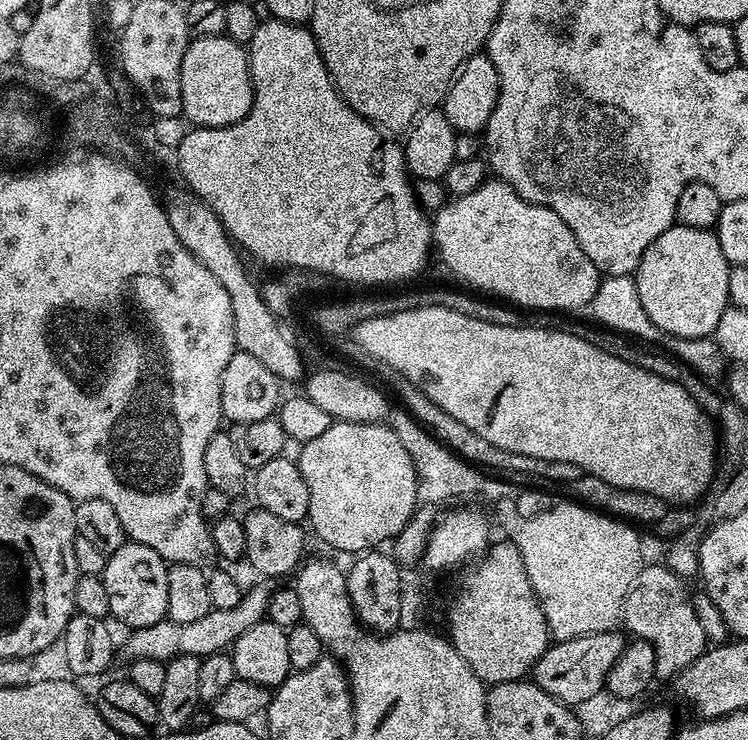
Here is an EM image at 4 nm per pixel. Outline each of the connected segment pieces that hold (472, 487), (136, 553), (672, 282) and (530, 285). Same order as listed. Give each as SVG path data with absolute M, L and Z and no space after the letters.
M394 406L391 407L389 409L389 414L388 414L388 419L387 419L387 424L390 428L392 428L393 430L395 430L395 433L397 434L398 438L402 440L402 446L406 447L406 452L408 454L410 454L411 456L411 461L414 462L415 464L415 470L416 470L416 479L419 482L419 488L416 491L416 495L417 495L417 501L419 503L422 503L423 505L426 506L437 506L436 504L440 503L440 502L446 502L448 500L452 500L454 498L458 498L460 496L468 496L472 493L474 494L482 494L484 497L487 498L487 500L496 505L496 506L502 506L504 508L508 507L508 509L512 510L515 509L516 507L516 502L518 500L518 498L520 497L520 493L521 493L521 487L520 486L516 486L506 480L506 478L500 478L500 479L504 479L504 480L498 480L496 478L488 478L486 475L477 465L472 465L471 463L469 463L468 461L462 459L459 455L457 455L451 448L447 448L445 447L445 445L443 443L441 443L432 433L428 432L428 430L426 428L424 428L424 426L422 424L420 424L420 422L418 420L416 420L416 418L414 416L412 416L412 414L410 412L408 412L407 409L404 409L403 407L400 406Z
M126 542L108 556L102 573L106 594L110 598L111 619L121 620L125 629L154 626L168 615L166 610L166 574L168 564L150 546Z
M675 223L658 238L654 238L652 245L642 254L634 279L646 314L665 337L698 339L713 335L719 318L730 305L727 292L729 269L728 259L726 254L722 254L722 246L718 242L715 231Z
M499 178L485 180L484 184L471 194L449 199L448 203L435 213L432 234L435 251L438 256L440 252L445 266L458 279L473 284L468 285L473 289L481 288L476 289L481 293L491 294L524 310L587 309L602 281L602 274L594 266L594 262L586 258L586 250L578 246L578 238L574 238L570 226L566 226L566 222L562 222L562 218L558 218L553 209L522 199L505 180Z

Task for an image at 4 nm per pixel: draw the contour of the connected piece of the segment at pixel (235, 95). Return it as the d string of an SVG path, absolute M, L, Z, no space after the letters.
M231 35L197 36L189 39L188 49L182 58L183 115L189 116L193 125L201 128L230 126L247 114L252 105L252 70L248 67L248 53L243 43L231 40Z

